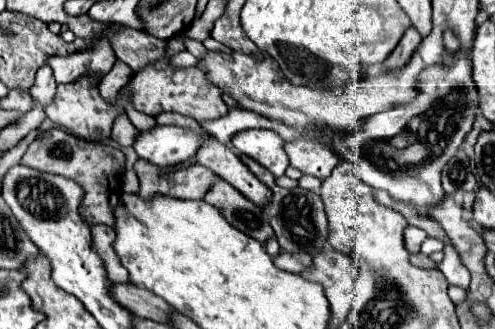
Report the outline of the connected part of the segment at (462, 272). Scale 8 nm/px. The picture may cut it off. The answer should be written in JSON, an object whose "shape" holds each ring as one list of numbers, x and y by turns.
{"shape":[[446,244,444,246,444,260,440,264,440,272,446,276,446,280,454,286,462,286,464,290,468,288,470,284,470,276,468,276,468,270,464,268,464,264,460,262,460,256,456,254,454,246,452,244]]}

